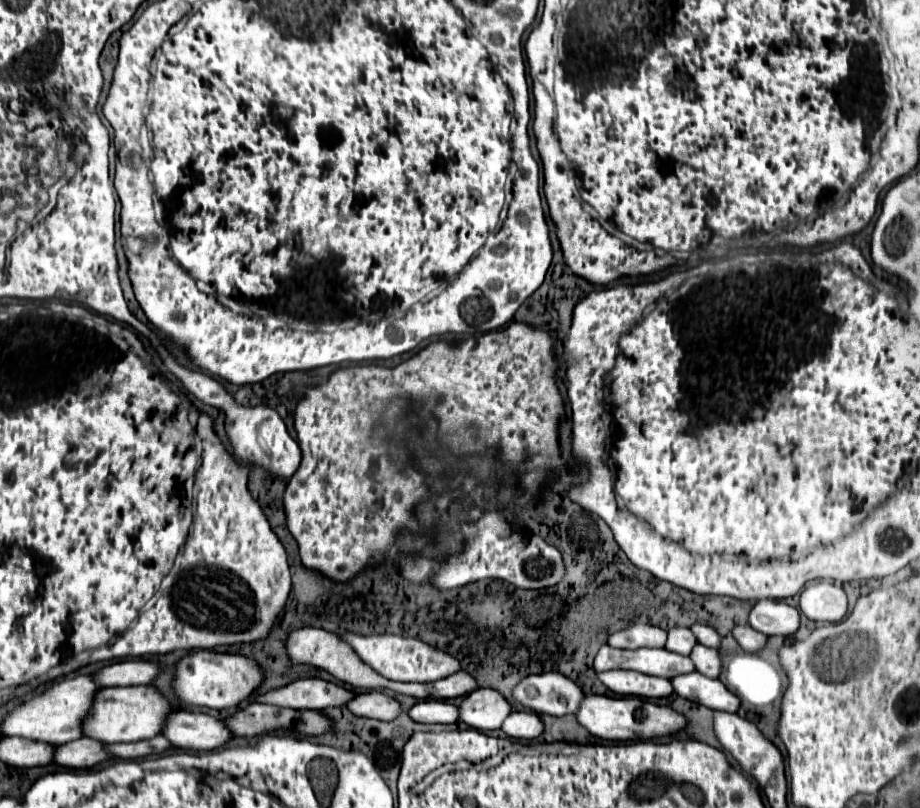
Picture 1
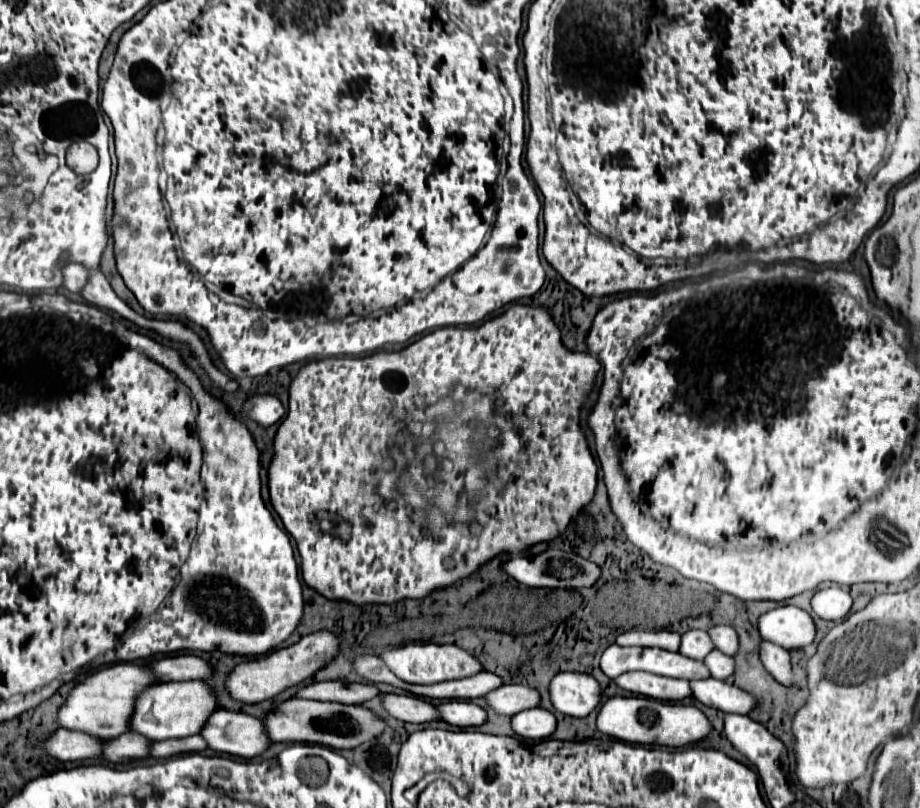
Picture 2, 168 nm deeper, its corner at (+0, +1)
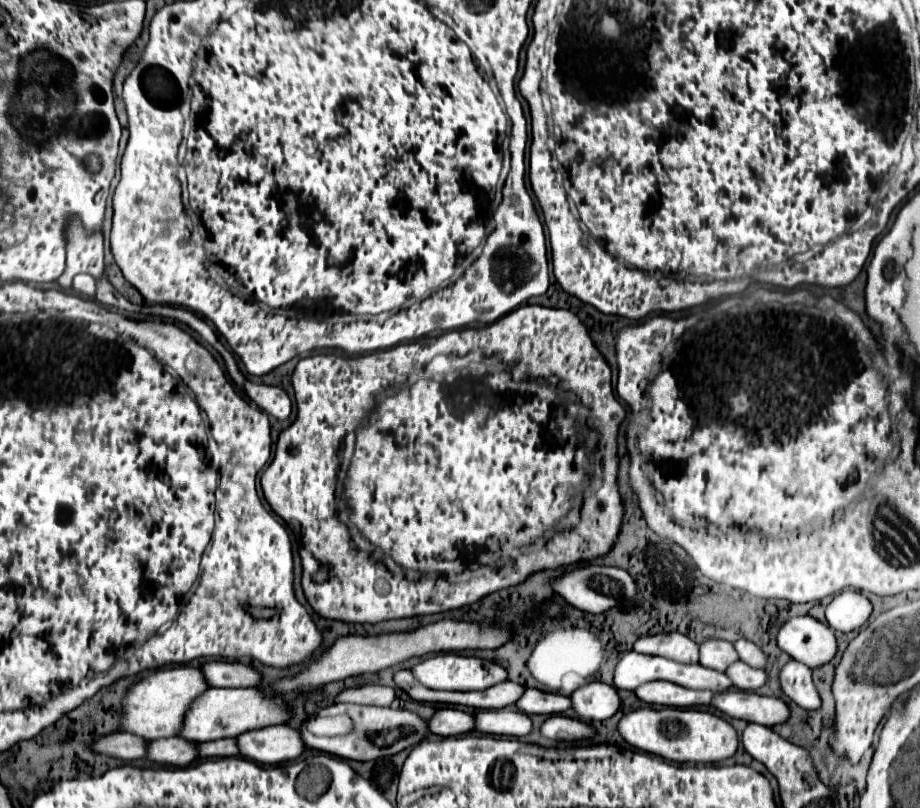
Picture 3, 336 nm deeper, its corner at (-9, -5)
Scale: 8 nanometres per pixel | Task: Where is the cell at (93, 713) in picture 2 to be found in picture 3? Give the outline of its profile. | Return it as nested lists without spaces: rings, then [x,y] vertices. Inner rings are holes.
[[[175,666],[175,668],[155,670],[153,674],[149,674],[139,684],[133,684],[127,690],[123,698],[125,716],[121,722],[121,730],[143,736],[149,742],[159,740],[159,738],[171,738],[179,734],[185,714],[191,708],[191,704],[197,700],[197,696],[201,696],[207,690],[209,690],[209,684],[203,678],[201,668]]]

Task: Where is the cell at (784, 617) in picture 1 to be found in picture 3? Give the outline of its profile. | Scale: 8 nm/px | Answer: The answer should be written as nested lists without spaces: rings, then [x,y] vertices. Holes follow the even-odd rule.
[[[811,616],[787,620],[777,634],[777,644],[793,660],[803,662],[809,668],[819,668],[837,654],[835,632]]]

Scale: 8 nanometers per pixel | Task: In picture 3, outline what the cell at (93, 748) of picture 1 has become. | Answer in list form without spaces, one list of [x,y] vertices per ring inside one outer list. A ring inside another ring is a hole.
[[[175,736],[175,738],[149,742],[147,758],[153,762],[171,764],[171,766],[189,766],[199,758],[199,750],[197,750],[197,742]]]

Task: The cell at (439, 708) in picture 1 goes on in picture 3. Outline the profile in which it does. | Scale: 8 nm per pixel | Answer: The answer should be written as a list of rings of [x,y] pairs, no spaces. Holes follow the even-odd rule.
[[[483,710],[475,714],[477,732],[497,734],[497,736],[527,736],[533,730],[533,722],[523,712],[513,710]]]

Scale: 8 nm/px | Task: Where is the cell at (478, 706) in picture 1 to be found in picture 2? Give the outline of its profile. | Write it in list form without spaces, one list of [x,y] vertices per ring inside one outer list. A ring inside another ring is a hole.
[[[512,684],[512,686],[500,686],[486,694],[486,704],[492,712],[502,714],[502,716],[514,716],[522,710],[538,706],[540,694],[528,686],[522,684]]]

